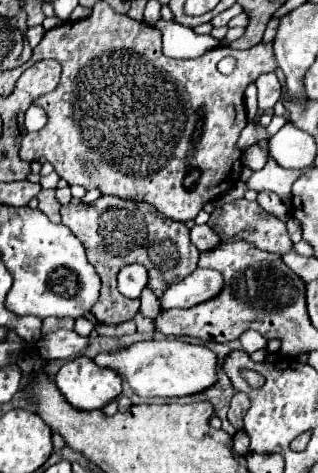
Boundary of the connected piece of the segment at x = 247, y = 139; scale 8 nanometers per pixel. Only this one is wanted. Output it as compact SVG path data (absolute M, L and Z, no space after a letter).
M248 124L244 130L242 130L242 134L240 134L240 138L238 138L238 148L240 150L246 150L248 146L252 146L252 144L256 144L258 140L262 140L262 138L268 138L268 134L266 134L266 128L264 126L252 126L252 124Z

